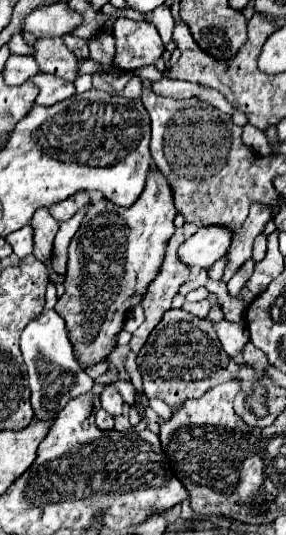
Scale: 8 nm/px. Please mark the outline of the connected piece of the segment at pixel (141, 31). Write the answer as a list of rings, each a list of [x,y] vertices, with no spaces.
[[[118,18],[114,26],[114,38],[116,38],[114,64],[118,64],[124,70],[154,64],[164,52],[164,44],[160,40],[156,26],[148,22]]]

